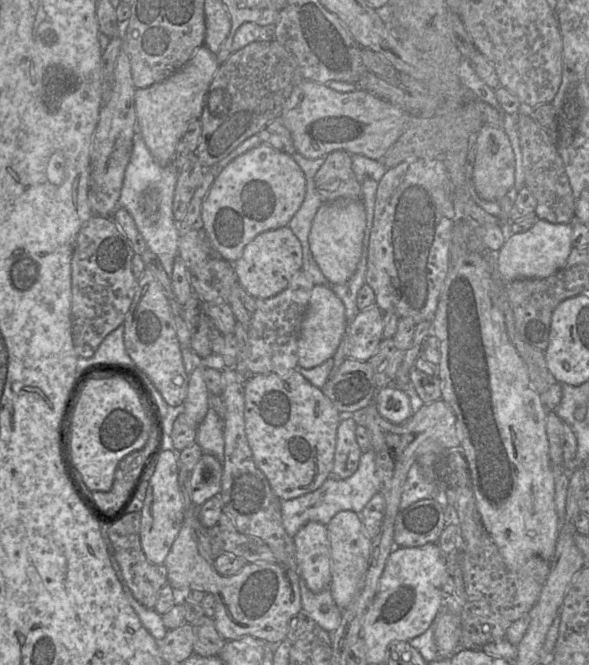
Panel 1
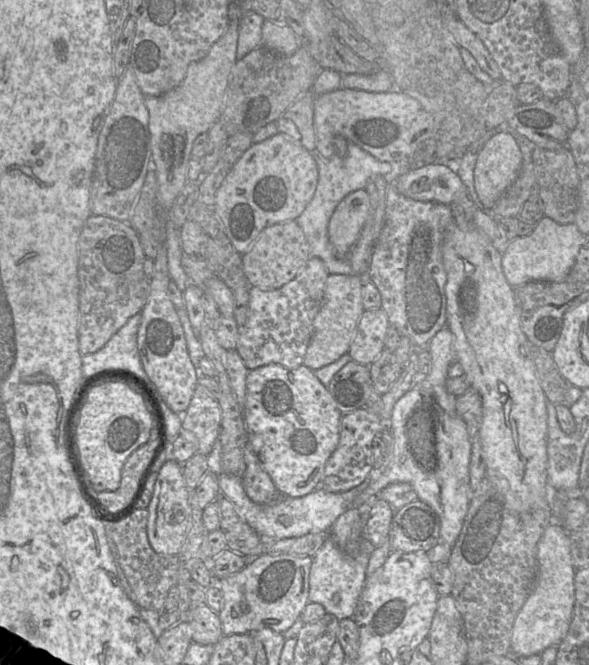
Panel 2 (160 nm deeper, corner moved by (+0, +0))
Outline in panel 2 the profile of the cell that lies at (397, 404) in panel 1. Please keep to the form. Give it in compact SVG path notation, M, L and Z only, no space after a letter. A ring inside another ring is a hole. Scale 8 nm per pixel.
M447 327L438 331L428 343L427 349L431 354L429 374L420 376L419 381L393 407L390 419L392 451L389 461L377 472L374 472L373 468L368 477L368 486L356 496L354 505L352 505L359 508L365 523L365 517L373 505L373 499L376 499L376 495L381 490L393 483L409 483L417 493L418 499L428 504L439 516L440 541L451 547L461 532L472 496L469 473L472 440L469 437L466 423L456 412L457 396L450 394L446 389L448 369L455 361L453 343L454 336Z

